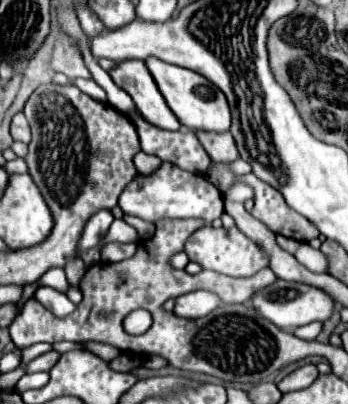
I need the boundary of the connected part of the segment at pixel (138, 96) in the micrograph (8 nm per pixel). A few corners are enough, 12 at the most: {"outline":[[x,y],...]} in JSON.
{"outline":[[144,62],[110,70],[138,112],[162,130],[180,130]]}

